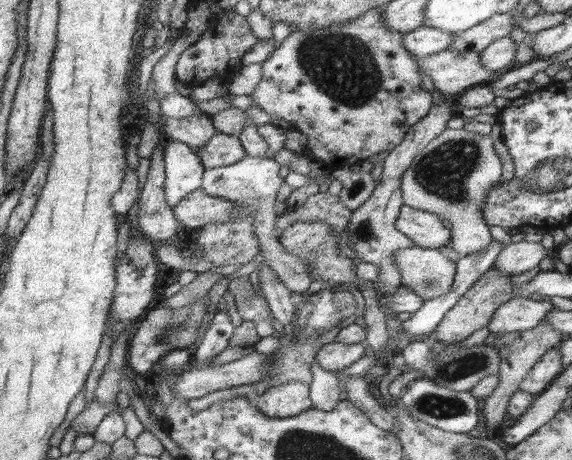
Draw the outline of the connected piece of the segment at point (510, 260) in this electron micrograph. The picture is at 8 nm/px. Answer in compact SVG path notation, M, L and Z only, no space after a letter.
M515 242L504 247L495 260L494 266L505 275L517 276L539 267L541 260L549 256L542 244L535 242Z

